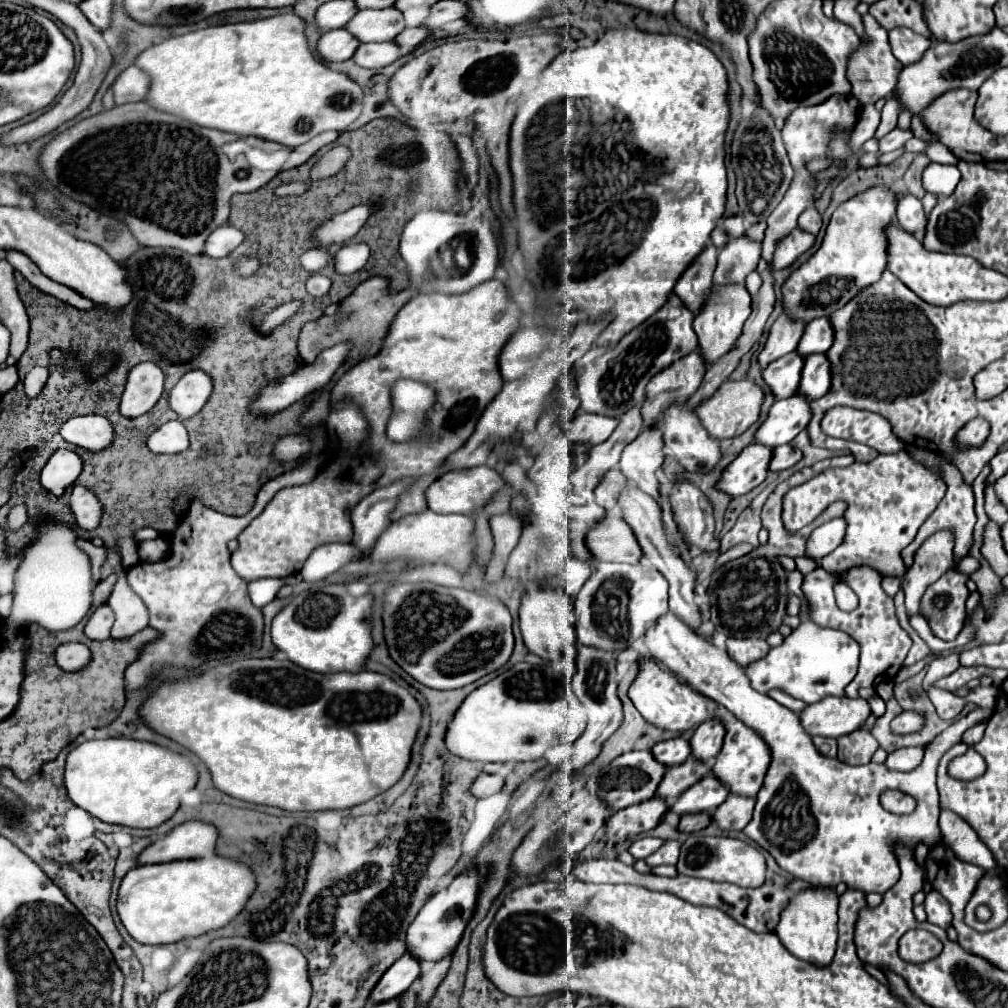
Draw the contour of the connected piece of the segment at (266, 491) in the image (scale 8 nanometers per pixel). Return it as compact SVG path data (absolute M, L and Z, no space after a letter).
M309 459L297 469L265 483L253 509L243 517L223 515L193 499L169 537L171 551L167 557L157 563L141 561L129 569L127 583L145 601L149 609L149 626L169 625L169 665L189 671L211 659L239 659L261 649L263 615L251 603L247 583L229 563L227 541L235 539L237 533L241 533L265 509L277 491L311 483L319 469L319 459Z

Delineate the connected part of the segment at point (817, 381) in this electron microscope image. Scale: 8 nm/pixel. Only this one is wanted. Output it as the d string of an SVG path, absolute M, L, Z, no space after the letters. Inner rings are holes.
M825 353L807 355L799 393L805 393L809 399L819 399L829 391L829 387L831 387L831 369Z

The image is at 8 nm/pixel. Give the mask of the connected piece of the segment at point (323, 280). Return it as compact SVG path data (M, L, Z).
M315 273L307 279L307 293L313 297L321 297L321 295L329 293L329 289L331 289L331 281L319 273Z

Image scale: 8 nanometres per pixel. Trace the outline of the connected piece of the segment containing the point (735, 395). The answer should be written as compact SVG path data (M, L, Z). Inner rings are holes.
M745 379L743 381L725 381L717 389L717 393L697 409L697 417L701 419L703 427L709 431L709 435L713 439L737 437L737 435L745 433L759 419L763 399L765 399L763 389L753 381L745 381Z

